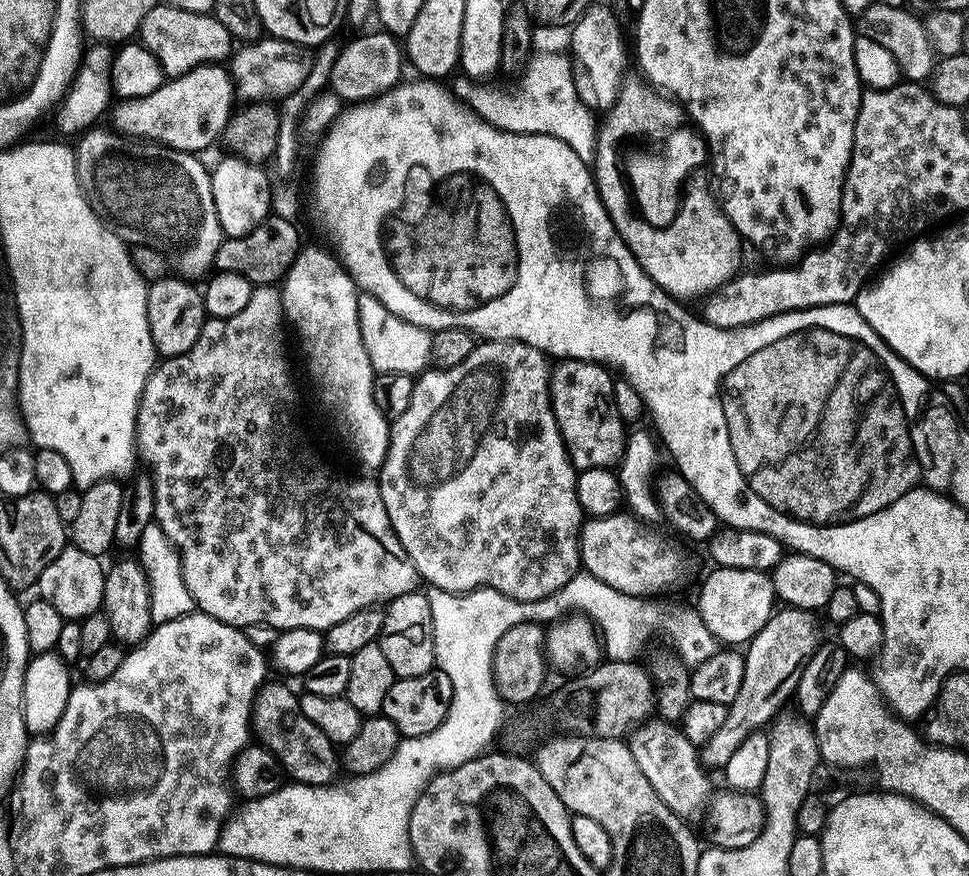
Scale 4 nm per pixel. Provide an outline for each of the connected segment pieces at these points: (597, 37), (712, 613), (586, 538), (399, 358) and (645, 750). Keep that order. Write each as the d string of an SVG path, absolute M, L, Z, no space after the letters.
M598 2L589 3L585 7L583 15L579 16L575 24L571 25L570 32L572 32L570 59L573 63L572 77L576 83L576 95L588 108L600 112L607 111L616 101L620 86L626 76L626 73L624 73L626 68L626 50L622 40L620 24L610 7Z
M716 568L705 580L696 611L719 643L742 646L760 632L775 609L776 595L771 577L765 572Z
M624 513L595 517L581 527L580 555L585 571L615 590L632 596L656 596L680 583L688 570L688 554L680 544L682 542L640 521L643 519Z
M368 292L357 295L358 322L362 330L362 342L366 346L366 354L370 354L373 373L393 372L394 374L410 374L415 377L429 367L432 345L432 332L419 328L386 310L378 298Z
M661 718L647 719L633 729L628 738L628 745L642 774L647 776L648 784L654 787L664 804L670 806L670 810L676 812L679 817L688 817L690 812L694 811L696 807L699 809L711 795L710 780L706 776L707 771L702 769L697 747L689 742L679 725Z

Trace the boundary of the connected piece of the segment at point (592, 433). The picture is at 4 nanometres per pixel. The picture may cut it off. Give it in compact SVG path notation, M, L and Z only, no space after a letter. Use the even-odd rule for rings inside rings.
M561 359L560 364L551 369L548 381L548 397L552 399L552 413L556 419L556 425L560 431L560 437L564 439L564 446L568 450L568 458L572 467L577 470L590 468L611 469L619 465L626 443L626 431L624 432L624 420L620 417L616 384L612 380L613 373L603 364L593 364L591 360Z

